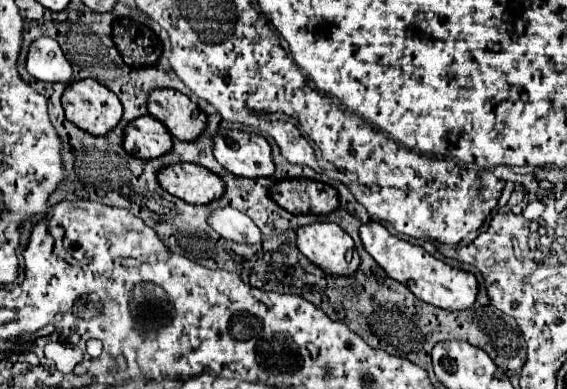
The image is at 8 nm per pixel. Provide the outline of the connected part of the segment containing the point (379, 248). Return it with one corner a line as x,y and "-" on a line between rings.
377,221
363,225
359,229
359,235
361,235
361,241
363,241
365,249
369,251
369,255
387,271
387,275
391,279
403,283
417,299
421,299
429,305
435,305
439,309
447,309
447,311
463,311
463,309
471,309
475,305
477,279
473,273
455,269
455,267
447,265
445,261
435,259
423,247
411,245
409,241
403,241
403,239
391,235

